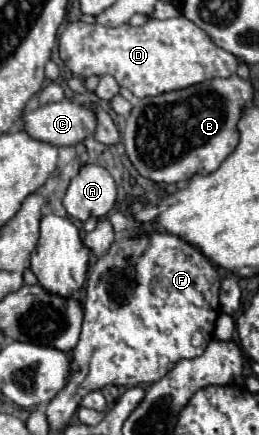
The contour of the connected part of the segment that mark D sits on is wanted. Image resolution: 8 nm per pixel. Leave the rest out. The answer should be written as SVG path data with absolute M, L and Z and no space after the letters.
M185 16L169 20L149 18L143 26L121 24L117 28L71 22L59 36L59 56L75 76L111 74L119 86L129 88L137 98L159 96L213 78L227 78L239 64L235 58L233 68L233 54L215 46L211 38Z

